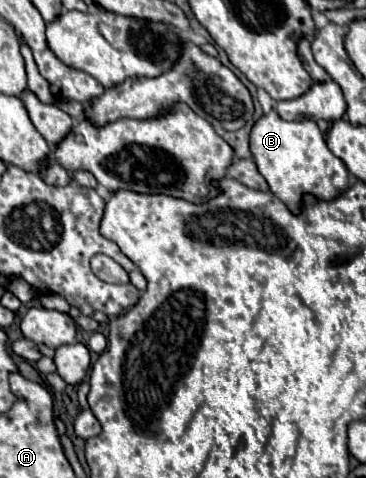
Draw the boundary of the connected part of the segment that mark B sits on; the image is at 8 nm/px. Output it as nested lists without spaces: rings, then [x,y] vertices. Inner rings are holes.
[[[271,109],[253,125],[249,147],[259,173],[269,183],[269,189],[285,201],[293,213],[301,211],[301,197],[305,193],[313,193],[319,199],[333,199],[349,185],[349,171],[345,163],[329,151],[325,137],[313,119],[289,123],[281,119],[275,109]]]

